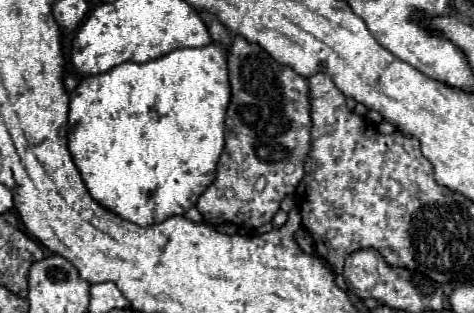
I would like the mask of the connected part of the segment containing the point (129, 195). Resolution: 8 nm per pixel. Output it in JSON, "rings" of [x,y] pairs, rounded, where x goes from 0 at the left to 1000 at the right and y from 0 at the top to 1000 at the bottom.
{"rings":[[[443,137],[422,157],[371,157],[346,182],[333,182],[312,201],[257,201],[228,233],[173,246],[156,297],[148,297],[148,355],[143,355],[143,482],[165,534],[190,623],[228,674],[245,681],[257,700],[270,700],[295,725],[316,725],[342,712],[367,687],[388,687],[397,668],[414,661],[418,629],[435,610],[435,597],[456,565],[460,502],[473,476],[473,367],[485,329],[485,265],[477,259],[477,169],[481,157],[456,137]]]}

